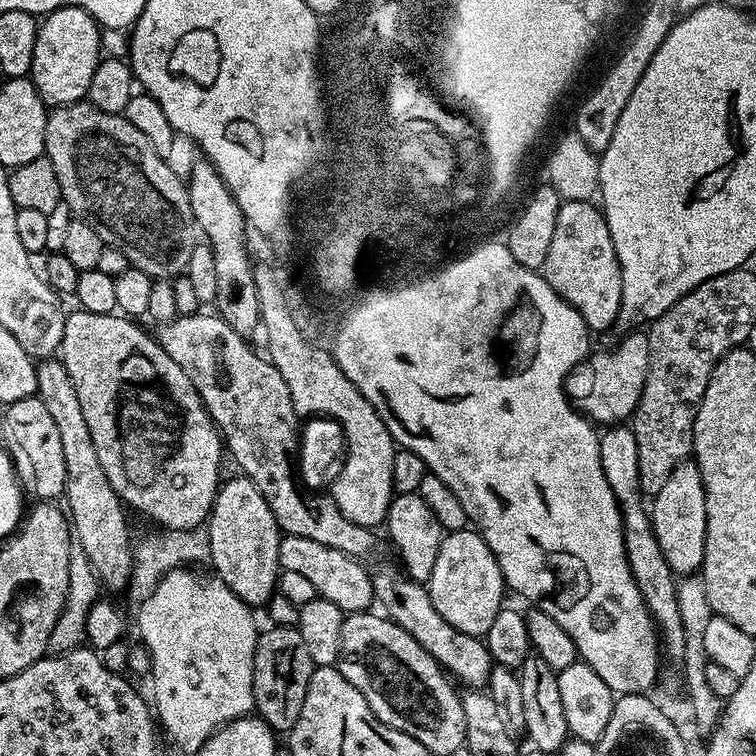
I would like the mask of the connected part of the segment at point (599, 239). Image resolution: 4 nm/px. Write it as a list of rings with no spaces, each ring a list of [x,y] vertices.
[[[565,200],[558,210],[554,238],[546,250],[542,269],[545,282],[561,296],[586,322],[590,330],[611,329],[622,302],[622,270],[610,238],[610,226],[603,211],[586,200]]]

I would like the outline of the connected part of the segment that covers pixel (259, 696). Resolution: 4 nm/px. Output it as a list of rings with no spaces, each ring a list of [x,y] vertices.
[[[268,626],[265,632],[263,629],[257,635],[252,663],[252,693],[256,703],[254,712],[273,733],[287,734],[292,731],[294,722],[298,722],[298,714],[302,714],[302,702],[306,702],[306,686],[310,686],[313,667],[310,653],[302,643],[299,627]]]

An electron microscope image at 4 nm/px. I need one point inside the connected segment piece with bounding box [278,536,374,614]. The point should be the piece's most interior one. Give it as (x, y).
(336, 577)

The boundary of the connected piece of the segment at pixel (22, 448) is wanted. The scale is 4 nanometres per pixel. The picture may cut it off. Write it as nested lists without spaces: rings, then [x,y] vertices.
[[[37,395],[27,396],[7,405],[3,411],[4,424],[8,427],[17,450],[24,455],[24,460],[32,471],[32,488],[40,495],[37,497],[44,502],[52,502],[63,497],[68,479],[66,478],[66,462],[62,459],[62,441],[55,426],[54,417],[49,414]]]

